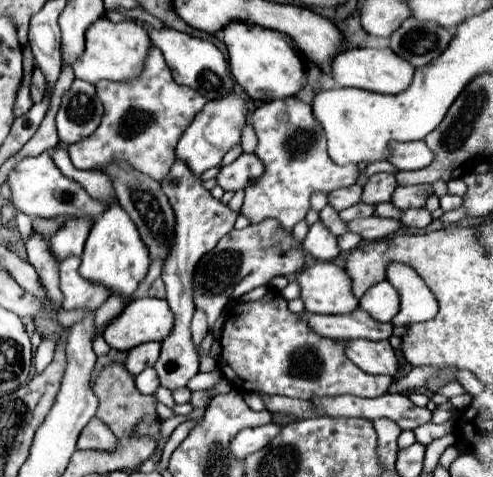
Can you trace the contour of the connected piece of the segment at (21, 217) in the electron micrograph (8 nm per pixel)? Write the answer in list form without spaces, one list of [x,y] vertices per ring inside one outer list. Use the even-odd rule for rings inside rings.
[[[17,213],[17,225],[19,225],[19,233],[21,233],[21,237],[27,241],[27,237],[31,237],[31,233],[33,233],[33,227],[31,227],[31,219],[25,215],[25,213]]]

